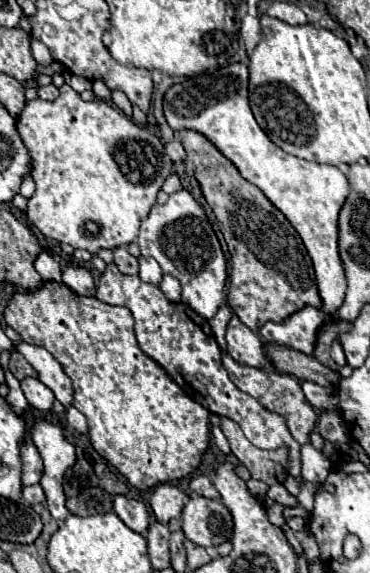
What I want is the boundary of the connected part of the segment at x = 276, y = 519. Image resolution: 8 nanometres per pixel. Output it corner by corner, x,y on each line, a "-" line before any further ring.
274,503
272,507
266,509
266,513
268,513
268,521
270,521
272,525
276,525
276,527
282,527
282,525
284,525
284,519
282,519
282,505

